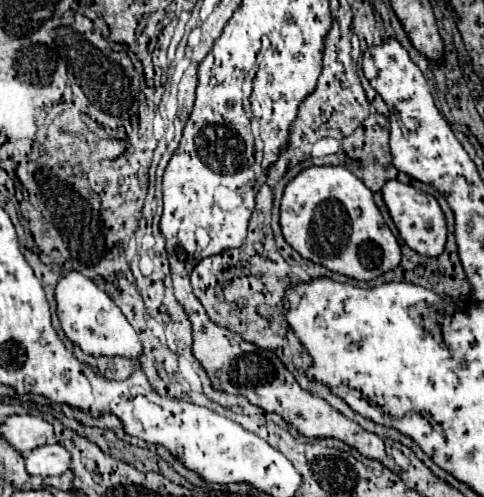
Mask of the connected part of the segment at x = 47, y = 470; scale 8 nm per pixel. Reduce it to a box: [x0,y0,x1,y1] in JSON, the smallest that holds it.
[26,444,72,476]

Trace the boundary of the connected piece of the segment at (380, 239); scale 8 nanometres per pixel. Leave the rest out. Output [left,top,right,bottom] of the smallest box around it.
[280,166,402,282]

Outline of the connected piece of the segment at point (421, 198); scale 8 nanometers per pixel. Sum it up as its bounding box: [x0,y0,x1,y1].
[382,180,448,256]

